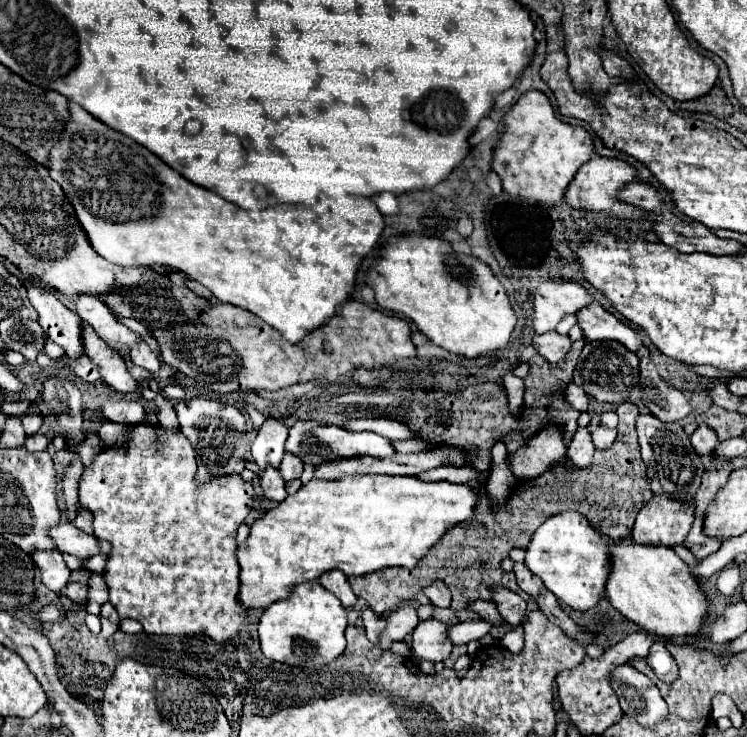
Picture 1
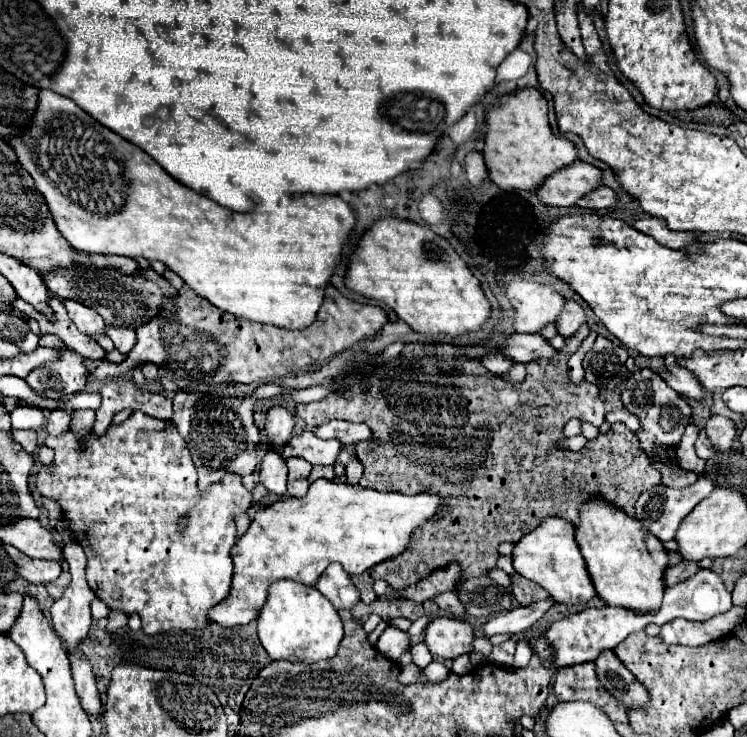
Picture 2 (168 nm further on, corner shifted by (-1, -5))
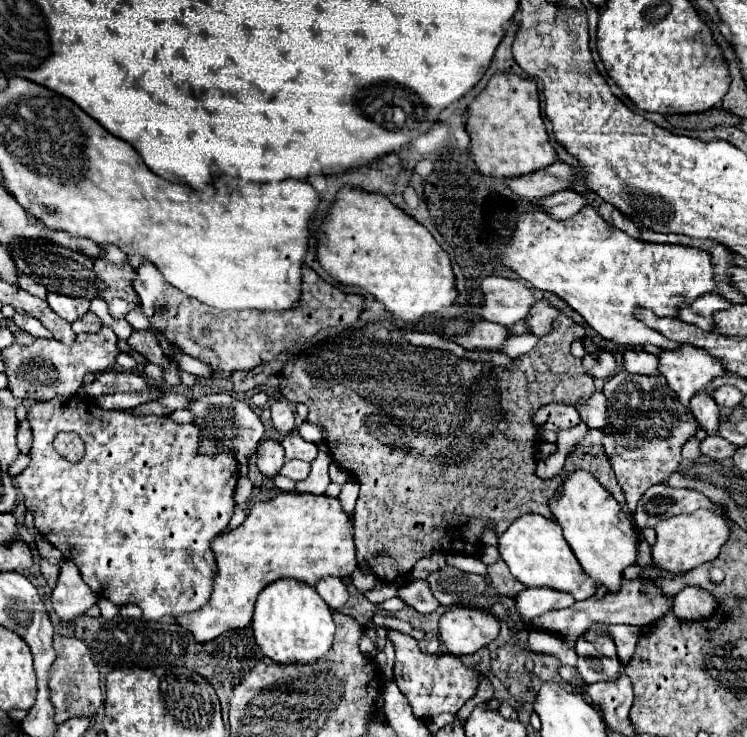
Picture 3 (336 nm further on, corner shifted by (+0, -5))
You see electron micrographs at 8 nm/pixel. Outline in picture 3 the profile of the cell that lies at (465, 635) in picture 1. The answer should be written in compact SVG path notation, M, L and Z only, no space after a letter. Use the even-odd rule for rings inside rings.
M526 588L516 598L516 612L524 624L536 616L542 616L544 612L568 608L576 602L572 596L554 592L550 588Z

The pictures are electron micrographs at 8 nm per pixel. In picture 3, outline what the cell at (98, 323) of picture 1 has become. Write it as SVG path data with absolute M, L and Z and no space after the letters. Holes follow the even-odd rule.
M48 294L48 304L50 308L62 316L68 322L74 322L78 318L82 318L88 312L88 300L82 298L70 298L70 296L62 296L62 294Z

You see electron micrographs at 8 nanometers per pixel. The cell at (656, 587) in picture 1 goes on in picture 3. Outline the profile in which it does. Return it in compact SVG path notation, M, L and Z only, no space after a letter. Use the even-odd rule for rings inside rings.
M586 470L574 472L562 488L550 498L550 510L564 530L564 538L576 554L584 572L610 594L620 592L624 584L624 568L632 566L638 558L638 534L630 516L618 506L610 492Z

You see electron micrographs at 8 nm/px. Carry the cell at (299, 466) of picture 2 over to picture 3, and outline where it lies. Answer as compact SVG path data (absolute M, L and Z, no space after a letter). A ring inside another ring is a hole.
M290 460L290 462L286 462L286 464L282 466L282 470L280 470L282 476L286 476L286 478L290 478L290 480L294 480L294 482L306 480L308 472L310 472L310 464L308 464L308 462L302 462L302 460Z

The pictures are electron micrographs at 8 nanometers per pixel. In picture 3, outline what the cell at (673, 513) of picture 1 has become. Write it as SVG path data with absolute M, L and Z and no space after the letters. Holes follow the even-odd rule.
M656 484L642 494L632 518L638 530L644 530L644 528L654 528L660 520L666 520L672 516L692 514L698 508L712 508L712 510L724 512L722 506L714 504L710 498L706 498L698 490L670 488L666 484Z

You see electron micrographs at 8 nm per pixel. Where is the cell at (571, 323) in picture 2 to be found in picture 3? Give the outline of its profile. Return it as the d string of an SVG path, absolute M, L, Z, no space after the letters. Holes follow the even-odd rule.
M548 300L536 302L528 316L530 332L536 336L546 336L546 332L550 332L550 328L554 328L554 320L558 320L558 316L560 316L560 310L550 306Z

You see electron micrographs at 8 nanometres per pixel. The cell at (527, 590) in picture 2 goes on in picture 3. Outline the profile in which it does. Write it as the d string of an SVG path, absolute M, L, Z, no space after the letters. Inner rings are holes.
M498 560L498 562L492 564L492 566L488 566L488 580L490 580L490 584L492 584L502 596L508 596L508 598L516 598L516 596L526 588L520 580L516 580L516 578L510 574L510 570L506 568L506 564L504 564L502 560Z

